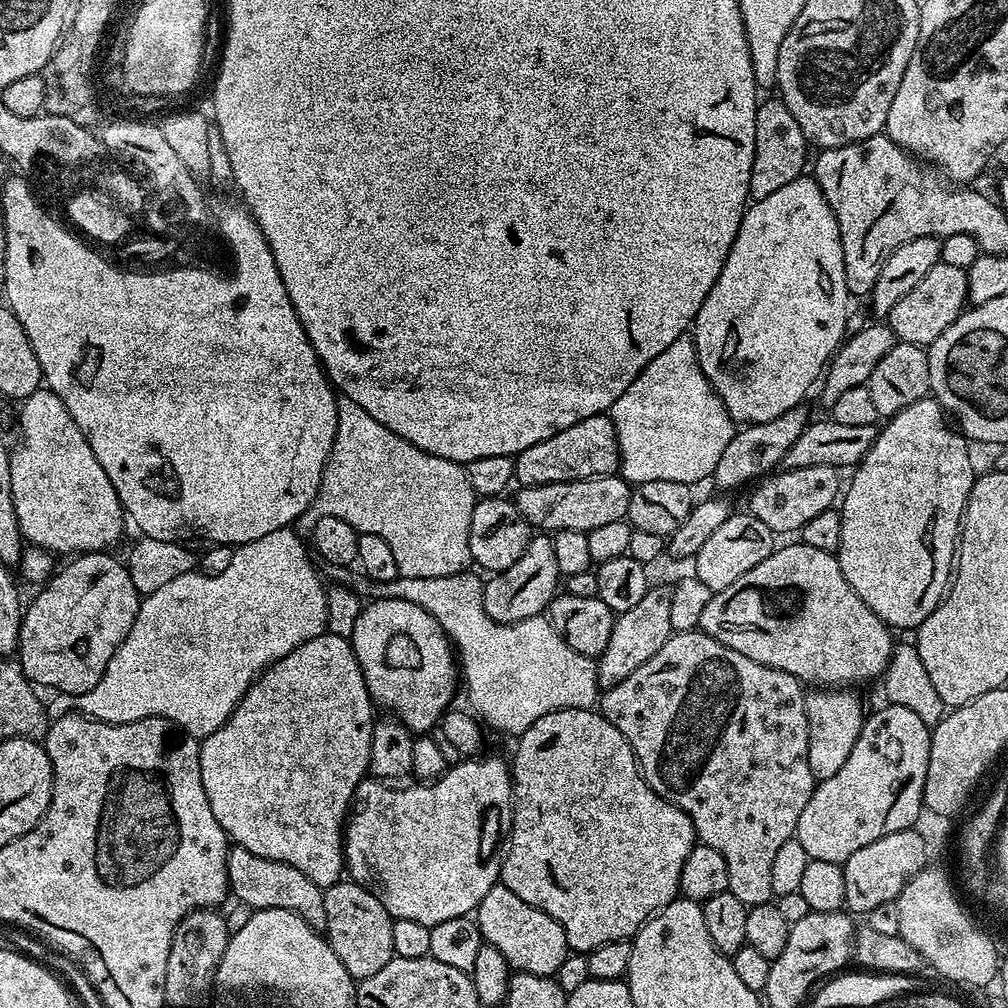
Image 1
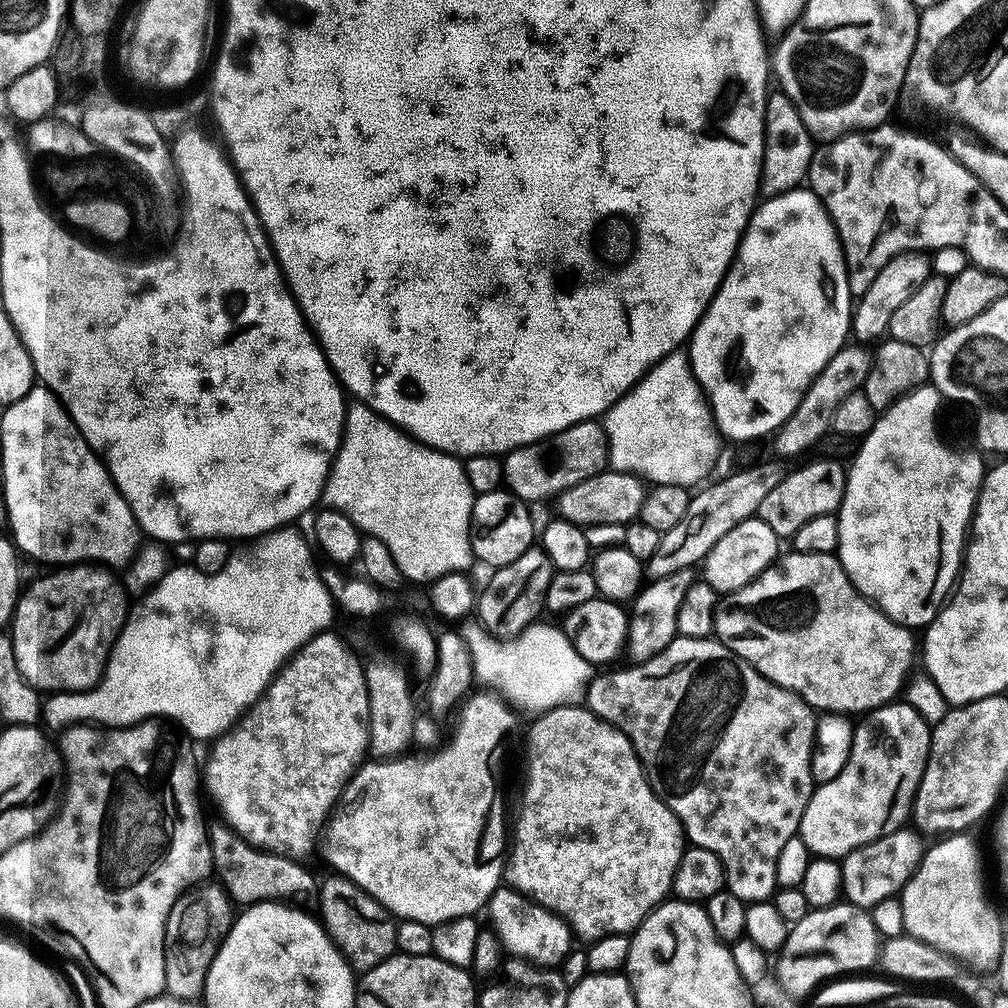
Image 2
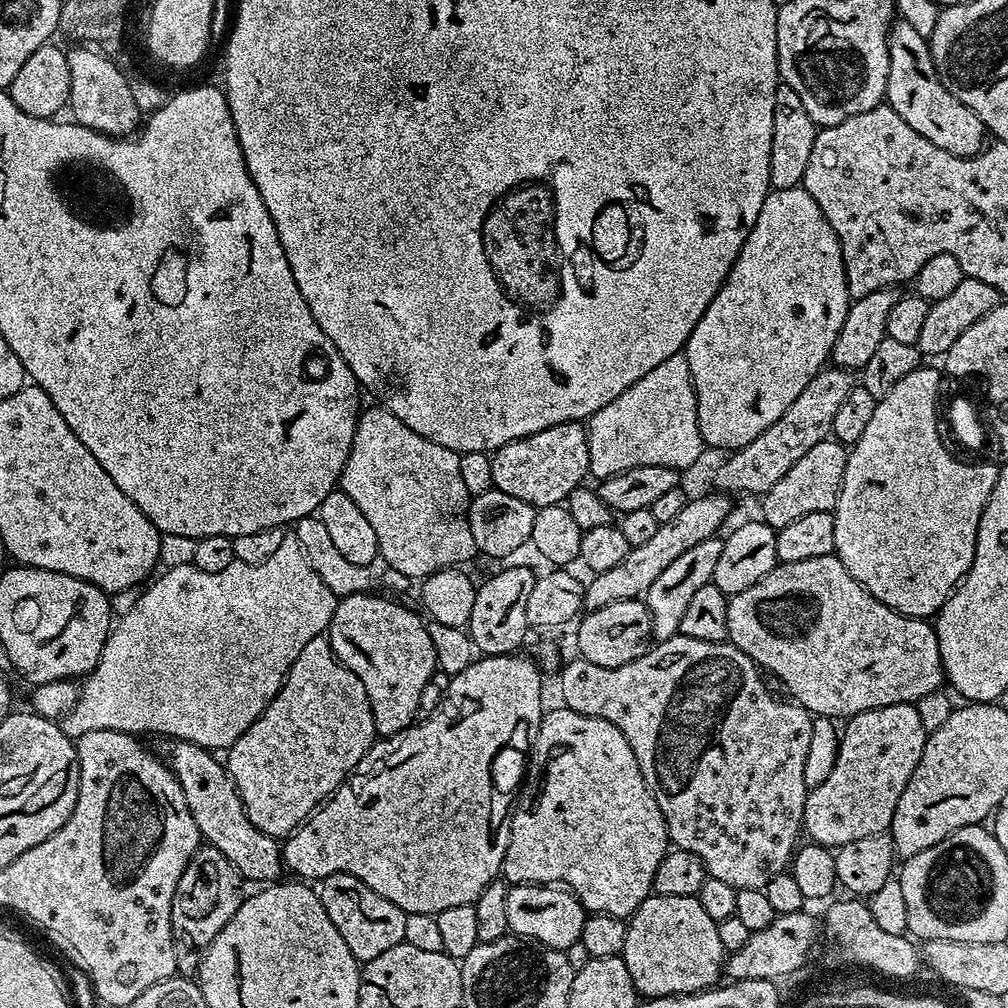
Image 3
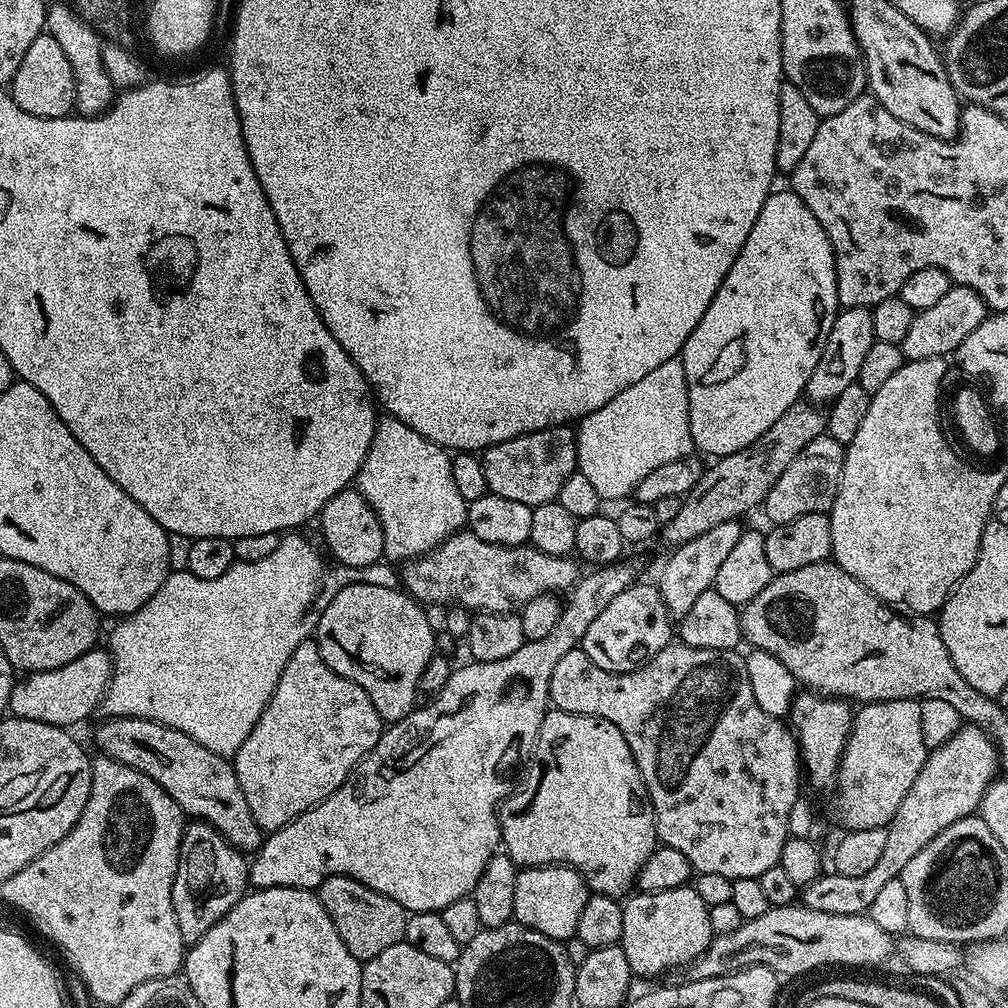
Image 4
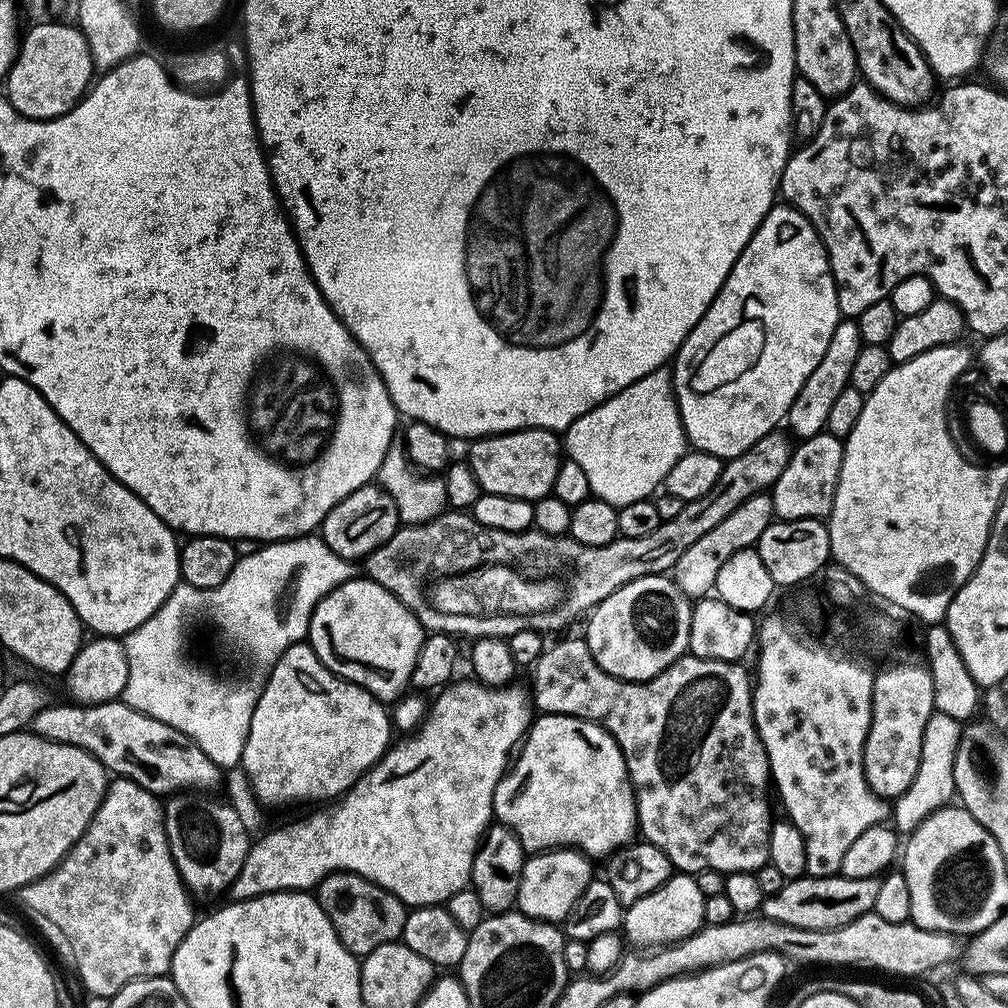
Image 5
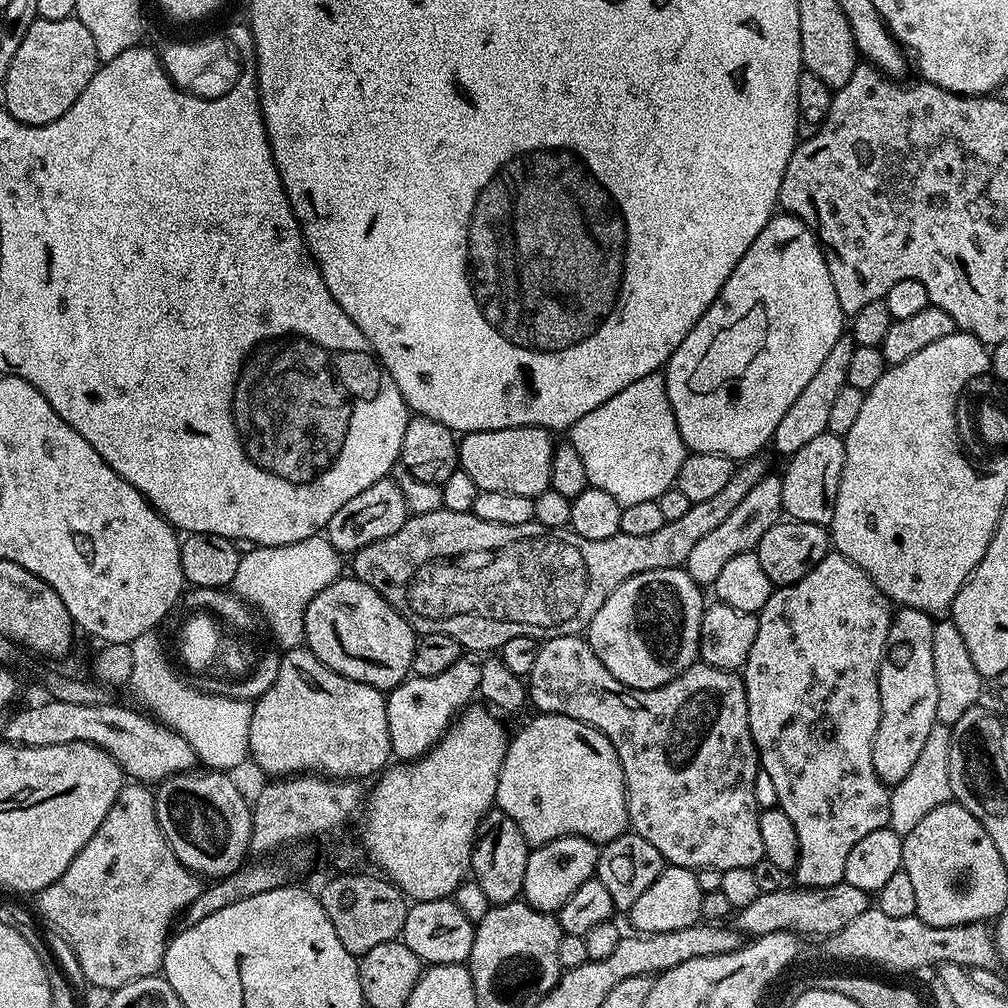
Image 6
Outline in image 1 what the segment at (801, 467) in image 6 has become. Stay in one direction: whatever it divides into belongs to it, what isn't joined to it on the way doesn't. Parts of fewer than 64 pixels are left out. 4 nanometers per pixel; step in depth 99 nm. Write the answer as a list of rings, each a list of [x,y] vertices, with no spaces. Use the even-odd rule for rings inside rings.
[[[806,466],[773,471],[765,475],[759,481],[761,484],[753,490],[752,497],[748,500],[747,511],[754,518],[758,518],[758,522],[766,522],[766,526],[774,534],[799,533],[801,526],[810,522],[814,514],[822,514],[822,510],[831,508],[837,503],[836,476],[837,469],[830,466]]]

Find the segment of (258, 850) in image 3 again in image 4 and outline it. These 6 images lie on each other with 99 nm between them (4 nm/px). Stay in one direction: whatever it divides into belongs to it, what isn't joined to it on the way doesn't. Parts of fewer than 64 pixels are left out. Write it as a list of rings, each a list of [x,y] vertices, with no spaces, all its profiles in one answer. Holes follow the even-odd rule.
[[[113,716],[101,721],[96,728],[96,744],[103,755],[146,774],[163,792],[174,798],[181,812],[214,826],[241,852],[255,853],[263,844],[265,833],[254,822],[235,767],[225,757],[206,750],[206,746],[194,742],[194,738],[153,720]]]

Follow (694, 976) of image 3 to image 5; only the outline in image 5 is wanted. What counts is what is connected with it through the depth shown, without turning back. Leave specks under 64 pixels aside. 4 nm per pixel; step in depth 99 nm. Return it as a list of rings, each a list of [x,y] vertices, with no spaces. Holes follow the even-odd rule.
[[[673,874],[661,888],[627,905],[622,932],[629,945],[637,944],[640,950],[657,950],[677,944],[705,927],[702,890],[698,890],[695,875],[684,875],[688,874]]]

